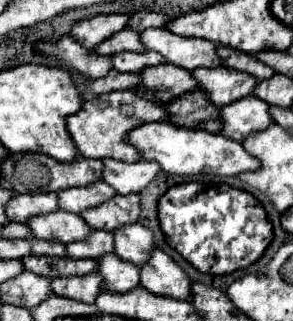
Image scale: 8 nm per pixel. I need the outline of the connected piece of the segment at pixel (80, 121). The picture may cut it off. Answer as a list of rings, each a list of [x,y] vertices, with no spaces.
[[[113,91],[99,95],[91,101],[83,103],[83,109],[71,117],[67,117],[67,129],[77,145],[77,151],[87,159],[119,159],[119,161],[137,161],[143,159],[141,153],[129,143],[127,135],[131,129],[147,123],[147,121],[161,121],[167,119],[169,111],[155,99],[141,95],[139,91]]]

